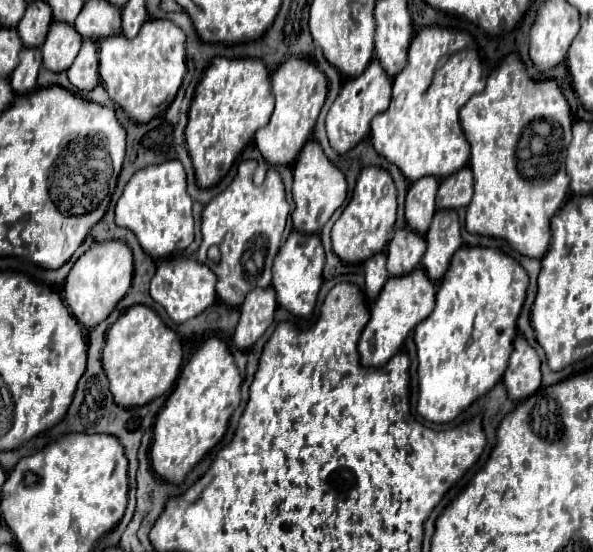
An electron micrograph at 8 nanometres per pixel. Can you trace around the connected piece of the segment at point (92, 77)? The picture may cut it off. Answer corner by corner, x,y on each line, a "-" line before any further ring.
83,42
75,62
67,70
69,80
79,90
91,90
99,84
99,66
97,66
97,44

